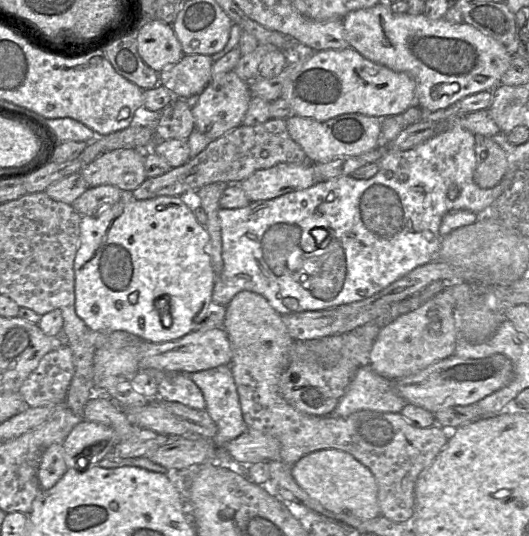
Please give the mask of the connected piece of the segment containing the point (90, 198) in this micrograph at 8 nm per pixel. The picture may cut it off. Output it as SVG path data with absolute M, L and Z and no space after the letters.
M113 185L89 187L71 205L81 216L94 215L98 211L117 203L121 199L122 194L123 191Z

